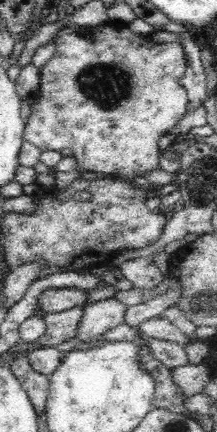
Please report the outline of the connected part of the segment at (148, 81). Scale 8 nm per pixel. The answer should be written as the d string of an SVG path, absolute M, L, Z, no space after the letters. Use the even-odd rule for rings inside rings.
M126 24L87 27L90 35L79 35L75 30L62 28L54 36L54 56L40 71L36 98L31 100L32 114L25 123L23 140L45 150L72 150L81 171L96 172L99 176L134 178L146 172L160 170L158 140L168 134L189 108L187 90L181 79L186 67L185 54L179 42L154 44L152 36L136 35Z

